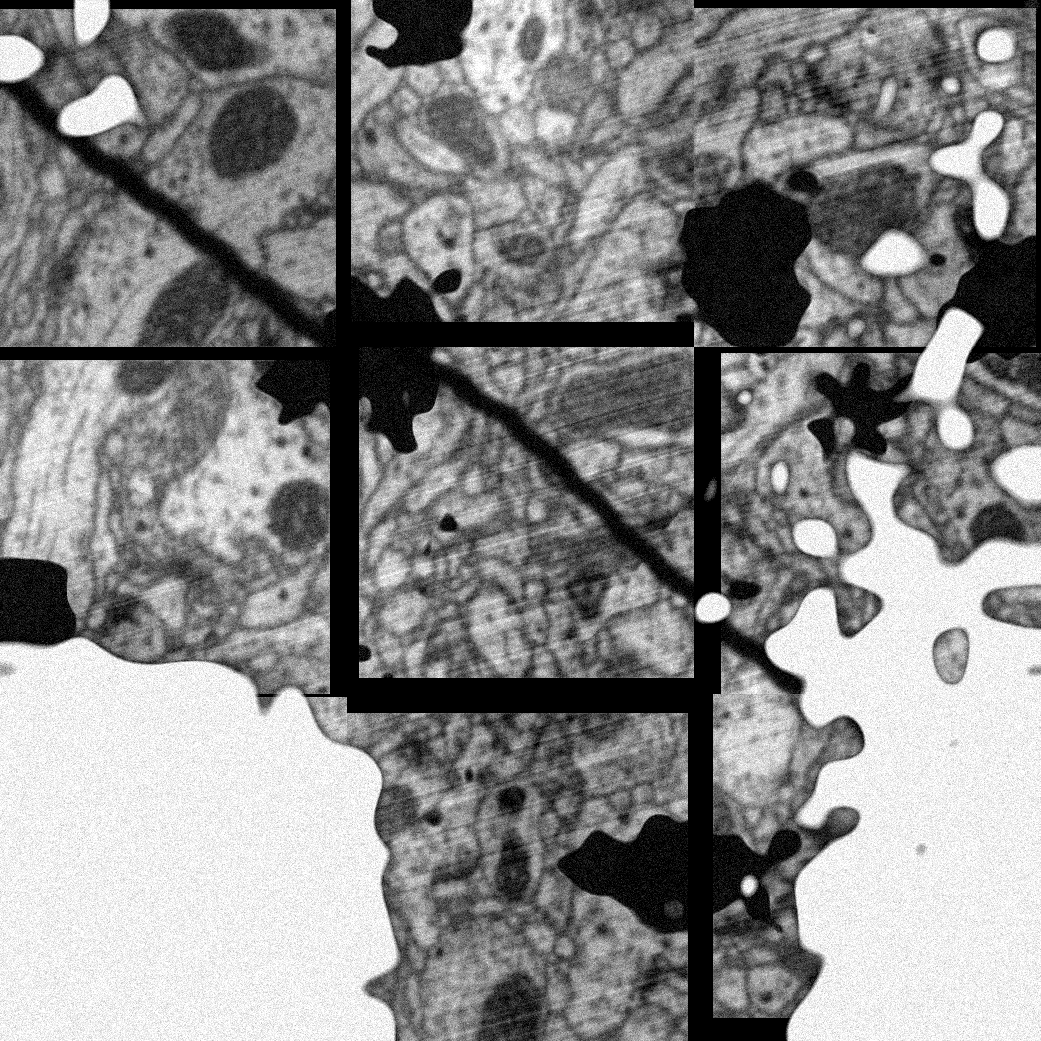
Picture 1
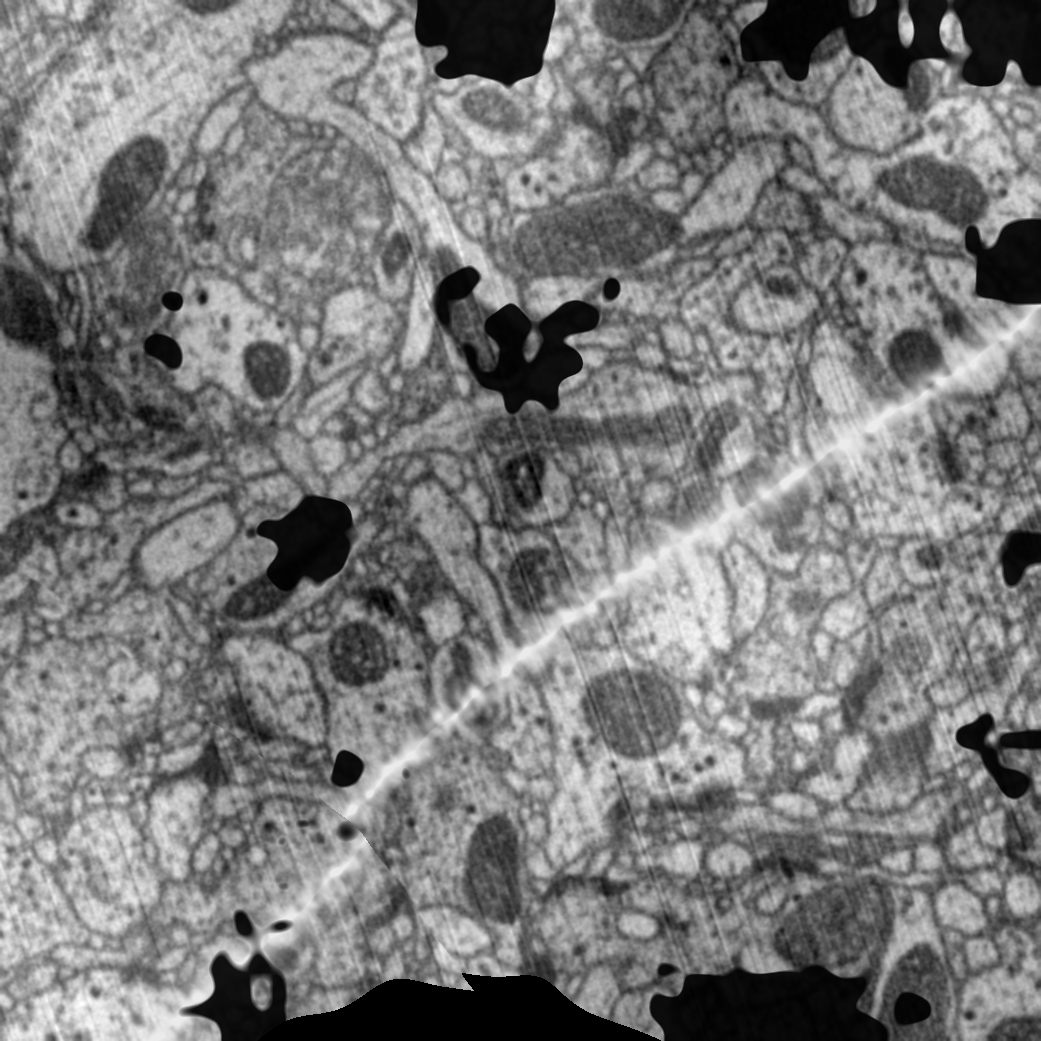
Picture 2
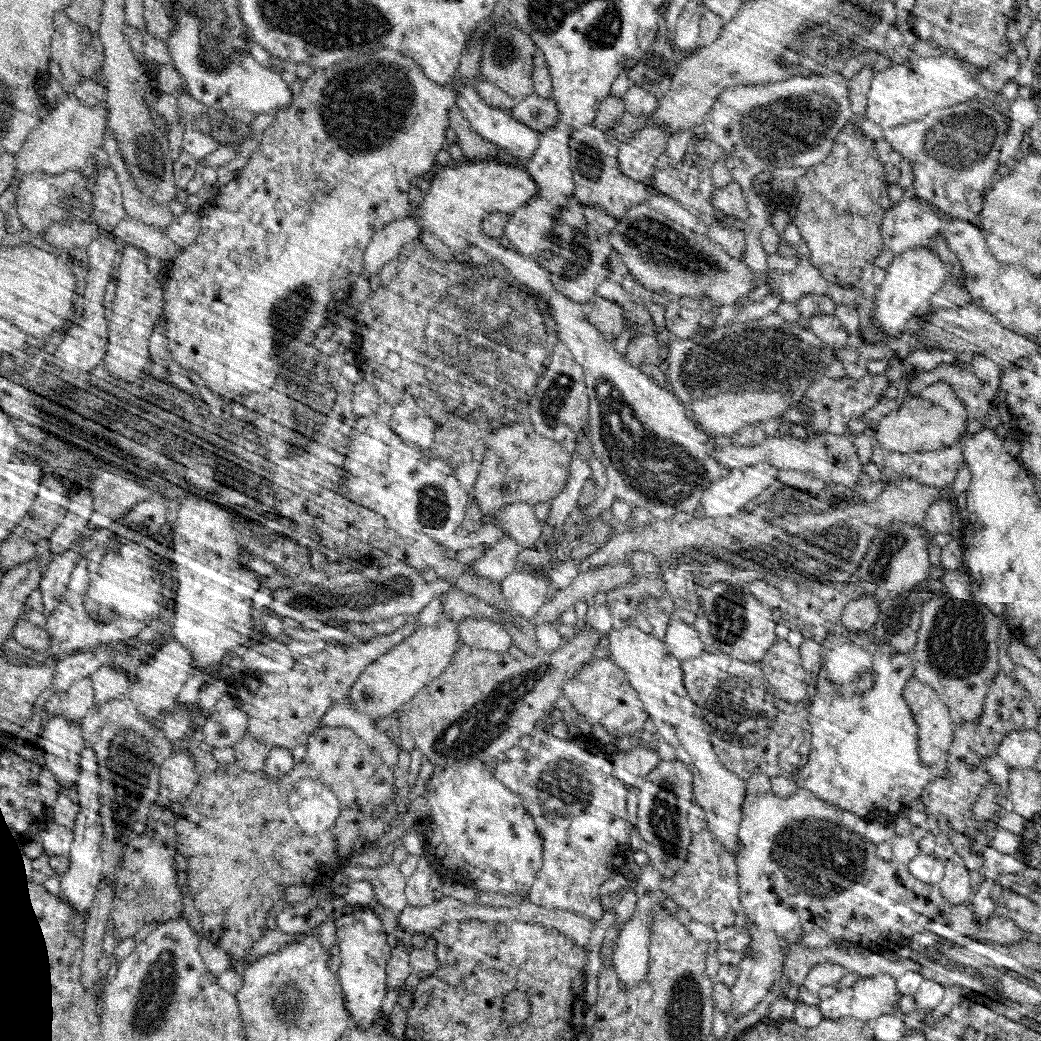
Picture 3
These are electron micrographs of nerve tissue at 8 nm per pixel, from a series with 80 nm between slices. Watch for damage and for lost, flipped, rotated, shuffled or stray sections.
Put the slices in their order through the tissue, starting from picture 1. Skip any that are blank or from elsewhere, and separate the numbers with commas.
1, 2, 3

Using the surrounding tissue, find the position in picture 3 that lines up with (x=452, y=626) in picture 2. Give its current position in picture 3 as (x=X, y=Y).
(x=655, y=760)

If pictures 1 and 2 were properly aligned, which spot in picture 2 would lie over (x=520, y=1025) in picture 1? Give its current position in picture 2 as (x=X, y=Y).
(x=502, y=862)

